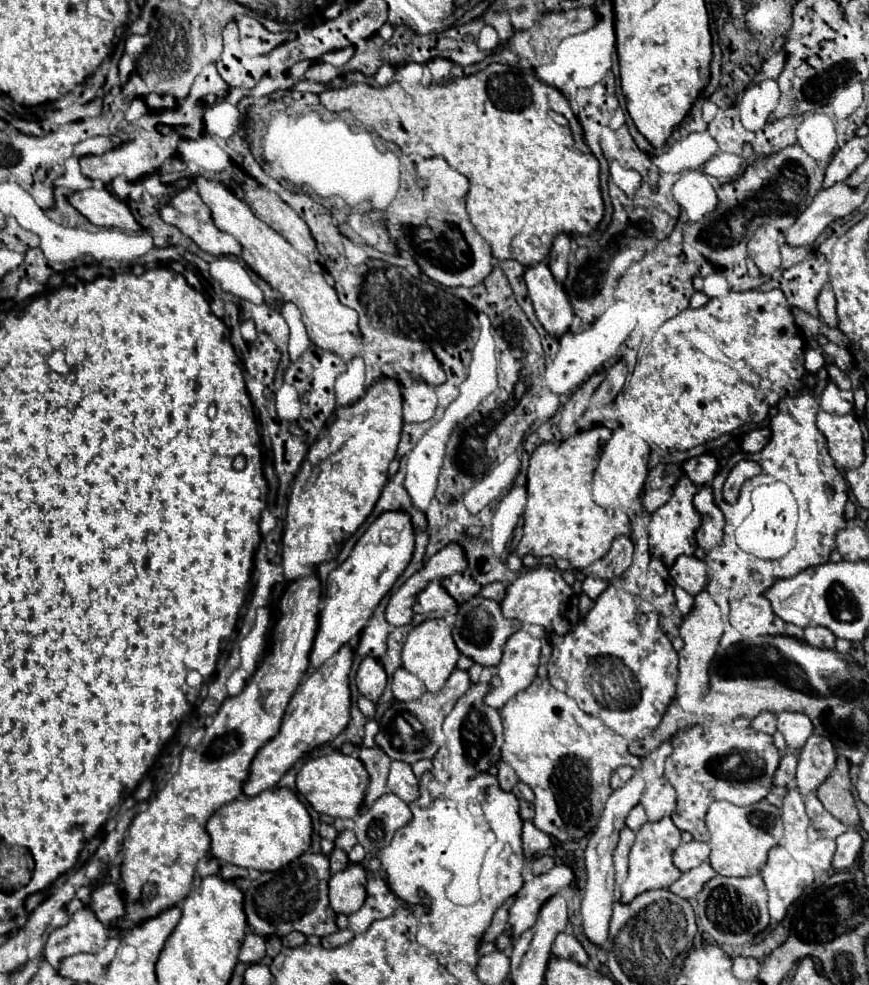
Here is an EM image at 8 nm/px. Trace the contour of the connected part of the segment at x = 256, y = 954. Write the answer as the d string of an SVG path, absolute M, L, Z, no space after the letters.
M247 934L245 940L243 940L243 946L241 946L241 954L239 954L239 960L241 962L259 962L263 956L265 956L265 938L263 936L257 936L257 934Z

